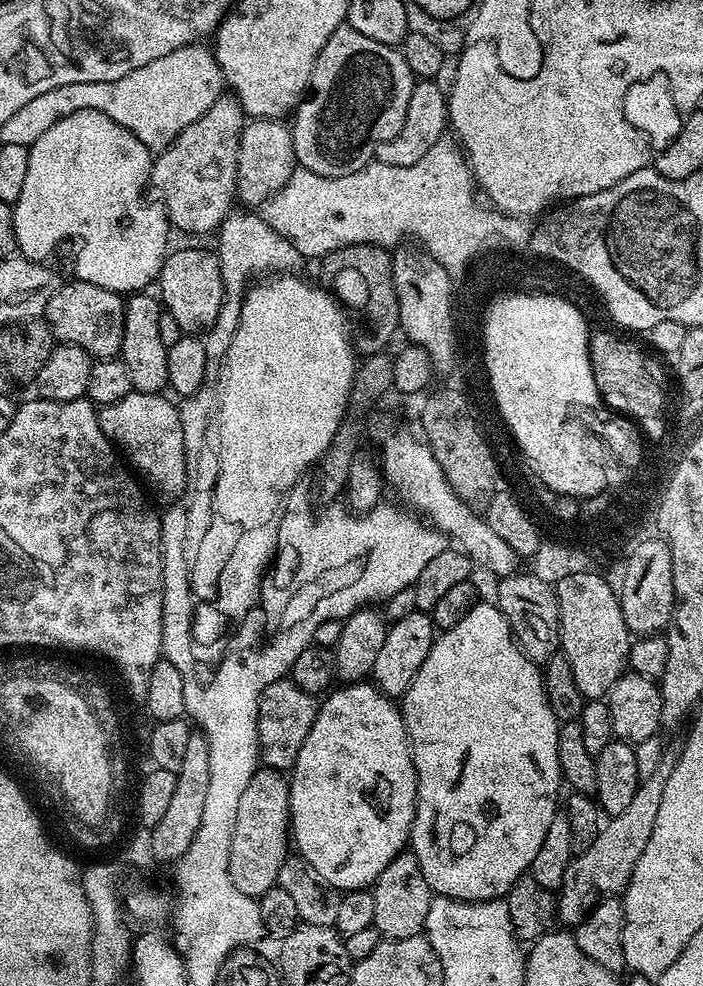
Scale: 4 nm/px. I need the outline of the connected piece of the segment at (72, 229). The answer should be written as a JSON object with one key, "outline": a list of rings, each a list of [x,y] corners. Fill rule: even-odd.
{"outline":[[[78,110],[54,122],[54,126],[50,126],[50,130],[29,148],[26,183],[12,205],[19,255],[28,260],[47,261],[47,256],[63,240],[73,236],[76,240],[84,240],[84,249],[76,260],[75,279],[121,294],[135,294],[147,289],[147,284],[159,277],[164,257],[170,251],[167,212],[159,203],[147,204],[143,200],[144,187],[149,187],[152,178],[153,159],[151,150],[142,146],[130,130],[118,126],[114,118],[98,110]]]}

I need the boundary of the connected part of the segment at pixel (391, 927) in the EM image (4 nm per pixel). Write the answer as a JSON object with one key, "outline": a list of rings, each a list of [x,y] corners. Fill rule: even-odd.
{"outline":[[[405,850],[382,870],[382,874],[371,885],[374,898],[374,926],[385,940],[401,940],[414,938],[424,931],[426,914],[430,914],[430,902],[434,895],[431,886],[422,874],[422,866],[418,866],[418,858],[410,850]]]}

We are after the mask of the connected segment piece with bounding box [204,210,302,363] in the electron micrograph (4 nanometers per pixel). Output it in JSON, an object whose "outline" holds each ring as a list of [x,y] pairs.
{"outline":[[[233,210],[221,222],[218,232],[220,236],[220,248],[218,247],[218,255],[220,258],[220,269],[222,270],[222,278],[224,279],[224,305],[216,319],[216,325],[207,333],[204,345],[206,346],[206,354],[210,354],[208,363],[215,362],[220,359],[220,355],[228,348],[230,336],[224,336],[224,328],[226,326],[238,326],[240,321],[240,307],[244,301],[244,293],[249,287],[251,278],[255,272],[260,272],[263,268],[272,268],[277,273],[284,274],[289,270],[296,270],[302,257],[297,248],[293,246],[286,238],[282,238],[282,234],[278,234],[278,230],[274,230],[264,220],[263,215],[254,213],[252,210]]]}

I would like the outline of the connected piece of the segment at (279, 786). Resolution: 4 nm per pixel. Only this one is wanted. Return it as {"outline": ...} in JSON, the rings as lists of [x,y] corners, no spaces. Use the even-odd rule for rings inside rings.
{"outline":[[[257,767],[256,773],[250,778],[250,783],[246,785],[246,790],[242,790],[242,799],[238,801],[238,822],[234,822],[234,838],[230,838],[230,882],[234,882],[234,887],[242,890],[242,894],[255,896],[257,898],[264,896],[266,890],[277,887],[276,879],[278,870],[282,870],[284,859],[290,855],[290,794],[288,793],[289,777],[285,773],[278,772],[274,768]]]}

